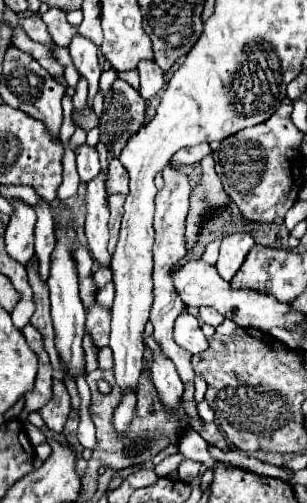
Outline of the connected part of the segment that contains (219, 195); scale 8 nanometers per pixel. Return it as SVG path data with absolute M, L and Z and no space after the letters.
M208 154L202 162L202 182L190 196L190 212L186 220L186 248L190 250L196 234L200 230L200 222L208 218L216 208L226 206L230 200L222 190L222 182L214 170L214 156Z

